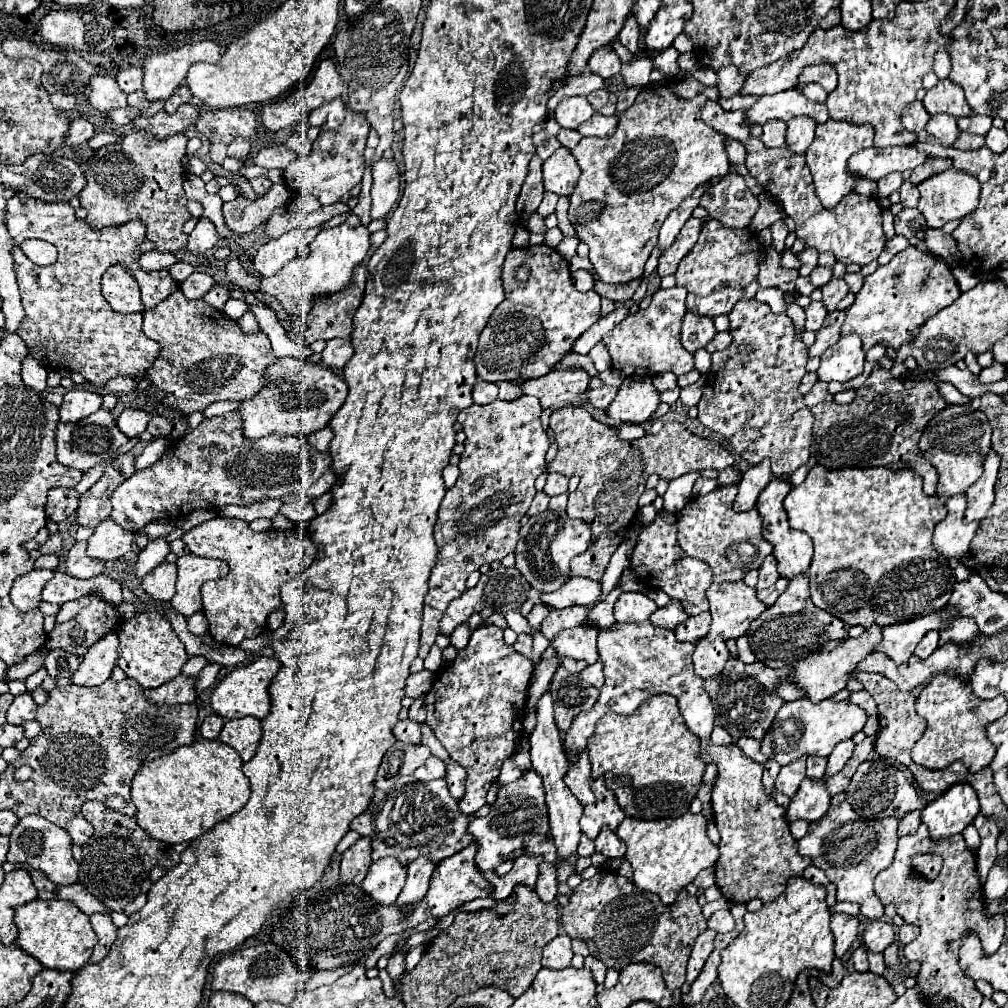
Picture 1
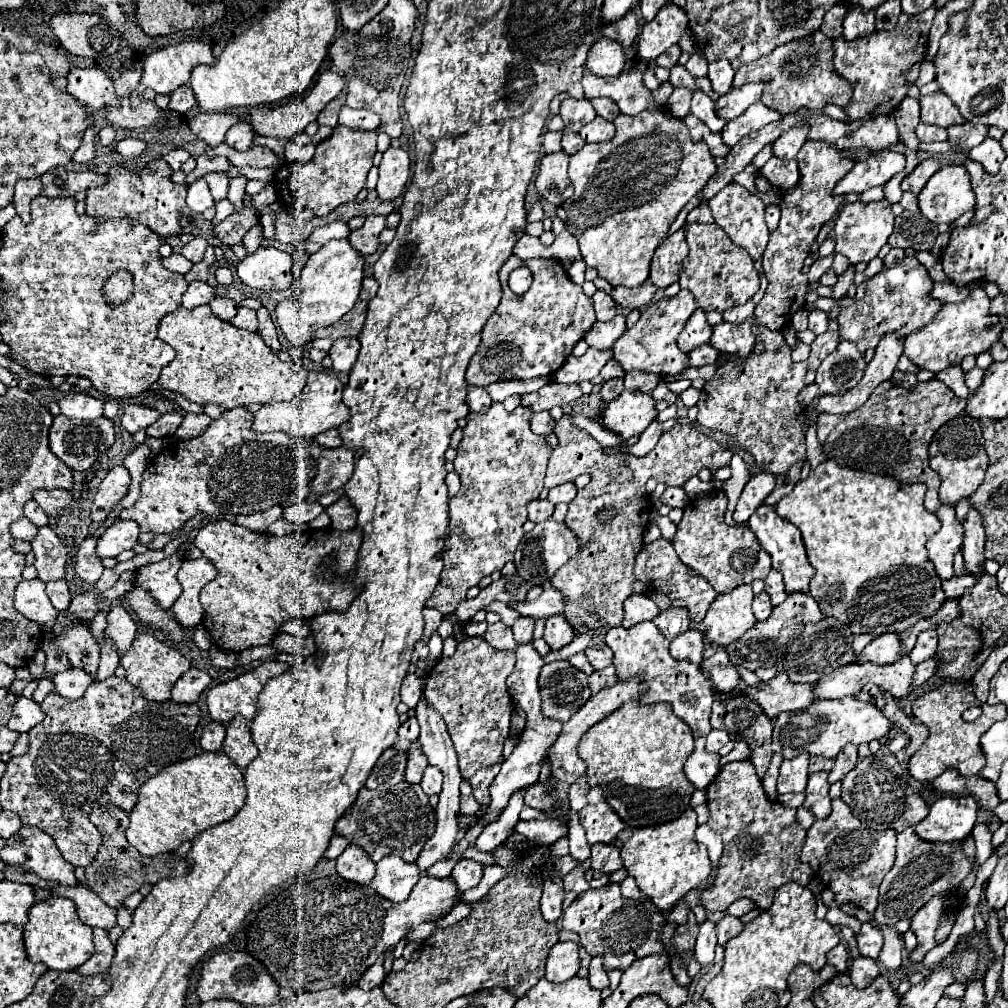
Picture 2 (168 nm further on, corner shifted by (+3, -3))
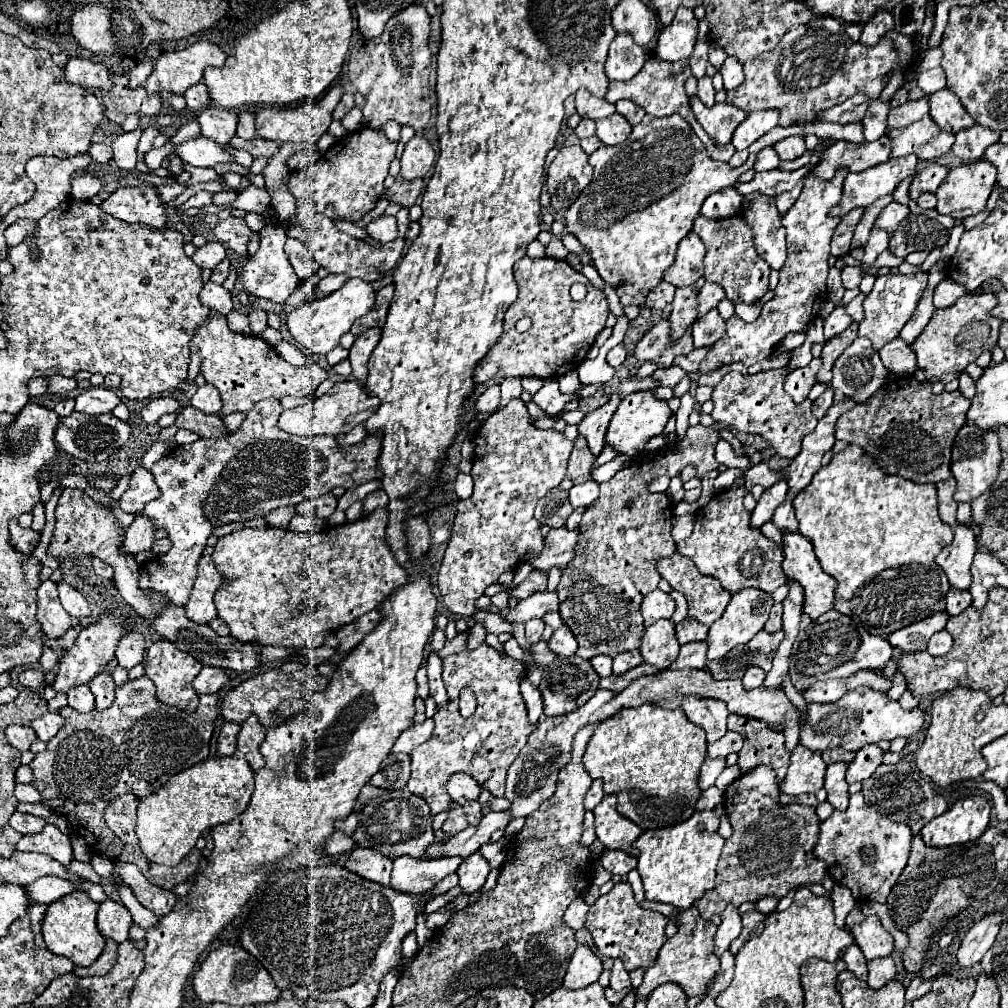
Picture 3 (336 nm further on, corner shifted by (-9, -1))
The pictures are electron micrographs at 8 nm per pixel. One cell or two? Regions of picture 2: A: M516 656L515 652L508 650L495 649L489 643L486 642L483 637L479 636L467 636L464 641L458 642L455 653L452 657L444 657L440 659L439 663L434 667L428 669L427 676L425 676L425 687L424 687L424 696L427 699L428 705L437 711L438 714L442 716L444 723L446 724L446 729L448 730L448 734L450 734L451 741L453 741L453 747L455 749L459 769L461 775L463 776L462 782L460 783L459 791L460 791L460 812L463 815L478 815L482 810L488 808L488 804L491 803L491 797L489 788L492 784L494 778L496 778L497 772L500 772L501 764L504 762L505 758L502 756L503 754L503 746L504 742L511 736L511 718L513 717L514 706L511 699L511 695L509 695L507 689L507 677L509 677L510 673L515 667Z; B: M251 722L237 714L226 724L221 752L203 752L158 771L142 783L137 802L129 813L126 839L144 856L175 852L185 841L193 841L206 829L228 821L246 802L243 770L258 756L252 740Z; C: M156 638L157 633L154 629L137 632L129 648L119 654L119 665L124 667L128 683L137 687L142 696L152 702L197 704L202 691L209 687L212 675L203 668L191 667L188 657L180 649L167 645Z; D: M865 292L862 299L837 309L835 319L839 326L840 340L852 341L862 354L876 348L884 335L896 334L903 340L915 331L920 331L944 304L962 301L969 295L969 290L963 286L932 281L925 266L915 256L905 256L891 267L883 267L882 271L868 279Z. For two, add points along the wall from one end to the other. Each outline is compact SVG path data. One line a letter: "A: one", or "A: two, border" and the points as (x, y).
A: two, border (463, 778), (470, 784), (474, 798), (482, 809)
B: two, border (221, 752), (223, 751), (227, 754), (241, 771)
C: two, border (191, 667), (171, 686), (169, 701)
D: two, border (935, 282), (932, 285), (931, 294), (940, 298), (945, 303)

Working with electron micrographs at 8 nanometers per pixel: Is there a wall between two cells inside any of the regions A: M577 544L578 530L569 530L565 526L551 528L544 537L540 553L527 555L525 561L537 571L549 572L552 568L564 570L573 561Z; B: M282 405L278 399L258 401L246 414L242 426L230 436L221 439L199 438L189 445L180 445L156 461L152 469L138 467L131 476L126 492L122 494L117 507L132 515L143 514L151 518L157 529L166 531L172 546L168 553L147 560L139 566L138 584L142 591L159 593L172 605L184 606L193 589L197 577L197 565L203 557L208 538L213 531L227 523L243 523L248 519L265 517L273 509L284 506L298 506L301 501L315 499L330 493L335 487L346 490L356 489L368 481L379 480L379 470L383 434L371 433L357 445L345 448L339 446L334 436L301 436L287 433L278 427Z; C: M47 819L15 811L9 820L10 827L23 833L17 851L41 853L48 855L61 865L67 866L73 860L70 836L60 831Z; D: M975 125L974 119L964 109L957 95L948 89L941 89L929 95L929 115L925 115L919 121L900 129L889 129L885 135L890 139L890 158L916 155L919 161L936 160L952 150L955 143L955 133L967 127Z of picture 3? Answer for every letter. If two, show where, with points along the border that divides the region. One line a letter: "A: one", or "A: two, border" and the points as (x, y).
A: one
B: two, border (149, 469), (160, 494), (143, 508), (143, 513)
C: two, border (47, 824), (39, 832), (22, 834)
D: two, border (929, 114), (943, 130), (954, 134)

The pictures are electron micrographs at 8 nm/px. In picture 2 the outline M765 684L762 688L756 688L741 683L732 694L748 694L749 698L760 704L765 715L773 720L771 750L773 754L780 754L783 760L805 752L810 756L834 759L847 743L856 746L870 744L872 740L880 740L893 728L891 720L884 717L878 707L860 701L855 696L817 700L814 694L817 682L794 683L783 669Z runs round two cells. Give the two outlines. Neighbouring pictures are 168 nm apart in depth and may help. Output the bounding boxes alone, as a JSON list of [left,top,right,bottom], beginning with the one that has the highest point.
[[732,669,817,720],[771,696,893,760]]

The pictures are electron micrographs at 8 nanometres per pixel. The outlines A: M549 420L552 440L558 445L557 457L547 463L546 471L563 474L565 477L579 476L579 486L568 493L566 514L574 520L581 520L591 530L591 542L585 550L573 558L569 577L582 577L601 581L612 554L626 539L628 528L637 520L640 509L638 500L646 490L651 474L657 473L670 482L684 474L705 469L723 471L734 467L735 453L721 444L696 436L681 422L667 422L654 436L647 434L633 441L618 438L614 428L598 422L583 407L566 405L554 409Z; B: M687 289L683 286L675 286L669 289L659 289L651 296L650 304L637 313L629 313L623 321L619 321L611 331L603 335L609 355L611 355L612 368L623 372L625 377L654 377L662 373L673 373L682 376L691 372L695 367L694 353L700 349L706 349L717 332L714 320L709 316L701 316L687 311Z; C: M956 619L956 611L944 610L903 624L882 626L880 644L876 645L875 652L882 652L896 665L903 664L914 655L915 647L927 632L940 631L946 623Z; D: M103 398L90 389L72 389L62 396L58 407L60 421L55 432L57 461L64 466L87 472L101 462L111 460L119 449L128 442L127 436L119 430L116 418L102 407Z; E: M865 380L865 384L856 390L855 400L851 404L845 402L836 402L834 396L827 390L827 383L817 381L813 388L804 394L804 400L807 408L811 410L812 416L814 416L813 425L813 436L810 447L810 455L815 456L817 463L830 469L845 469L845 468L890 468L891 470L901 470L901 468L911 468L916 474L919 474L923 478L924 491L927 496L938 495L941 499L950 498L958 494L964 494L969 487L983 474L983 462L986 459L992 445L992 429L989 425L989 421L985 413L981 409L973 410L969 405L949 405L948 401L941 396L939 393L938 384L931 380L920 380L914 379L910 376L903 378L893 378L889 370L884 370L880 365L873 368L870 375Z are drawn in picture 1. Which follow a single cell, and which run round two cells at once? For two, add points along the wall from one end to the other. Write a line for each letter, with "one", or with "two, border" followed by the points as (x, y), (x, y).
A: one
B: two, border (688, 311), (684, 314), (681, 322), (679, 341), (693, 354)
C: one
D: two, border (102, 407), (91, 415), (76, 421), (60, 421)
E: two, border (949, 405), (926, 424), (918, 439), (920, 452), (936, 470), (937, 494)

